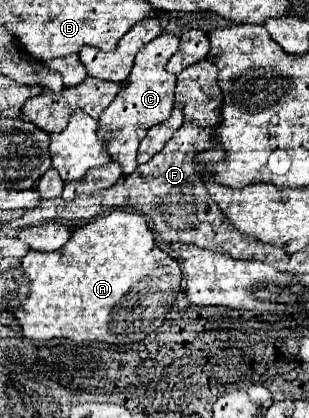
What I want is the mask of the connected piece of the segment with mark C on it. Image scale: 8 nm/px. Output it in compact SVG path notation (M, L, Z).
M160 34L156 40L152 40L148 46L140 48L136 54L132 72L128 76L128 84L118 92L116 100L100 114L98 120L98 134L100 136L110 136L114 134L116 138L108 144L110 156L120 162L122 174L130 176L138 162L136 162L136 150L140 140L148 134L148 130L164 120L170 118L172 108L174 108L174 86L176 86L176 76L166 72L166 62L178 48L178 36L174 34Z

